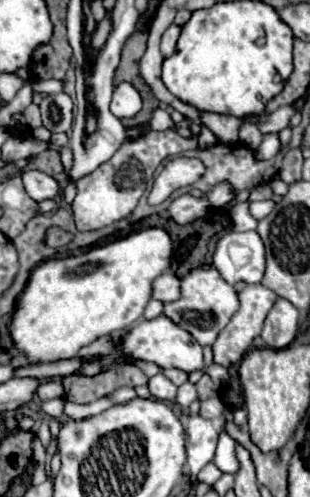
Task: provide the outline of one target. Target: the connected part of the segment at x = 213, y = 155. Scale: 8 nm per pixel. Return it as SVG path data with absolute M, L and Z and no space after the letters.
M216 144L208 150L192 150L192 152L186 152L186 156L194 156L194 158L200 158L202 164L206 166L208 170L208 180L204 178L202 180L202 190L206 192L206 182L208 182L208 190L212 190L216 184L220 182L228 182L232 186L232 190L238 194L242 190L250 190L250 188L256 188L260 184L266 184L268 178L272 180L276 174L278 174L278 168L280 168L280 158L284 156L286 150L280 150L278 156L274 156L272 160L258 160L254 156L252 150L244 148L242 144L236 144L236 154L232 152L232 146L228 144Z

